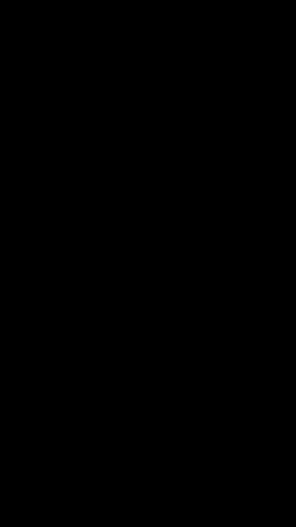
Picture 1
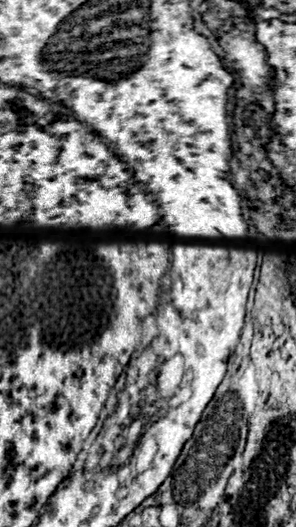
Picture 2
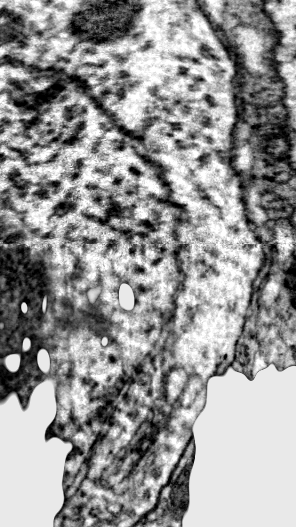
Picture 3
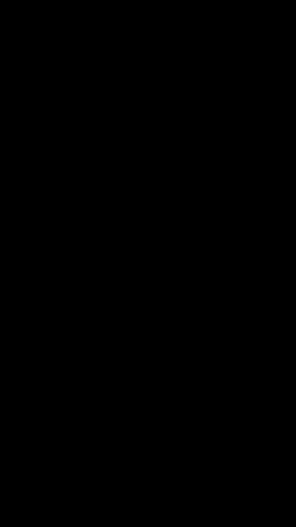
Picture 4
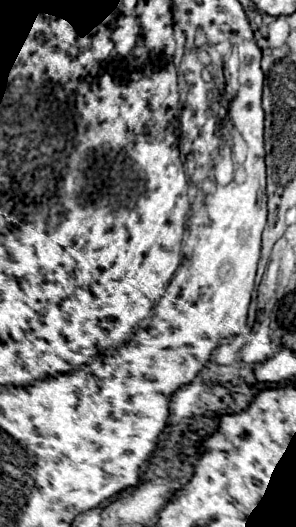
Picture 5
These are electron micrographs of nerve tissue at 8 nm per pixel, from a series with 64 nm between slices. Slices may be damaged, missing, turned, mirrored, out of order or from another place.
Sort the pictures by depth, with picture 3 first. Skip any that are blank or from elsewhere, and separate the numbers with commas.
3, 5, 2

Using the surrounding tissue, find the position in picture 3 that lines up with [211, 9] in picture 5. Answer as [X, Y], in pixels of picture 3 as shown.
[93, 520]

